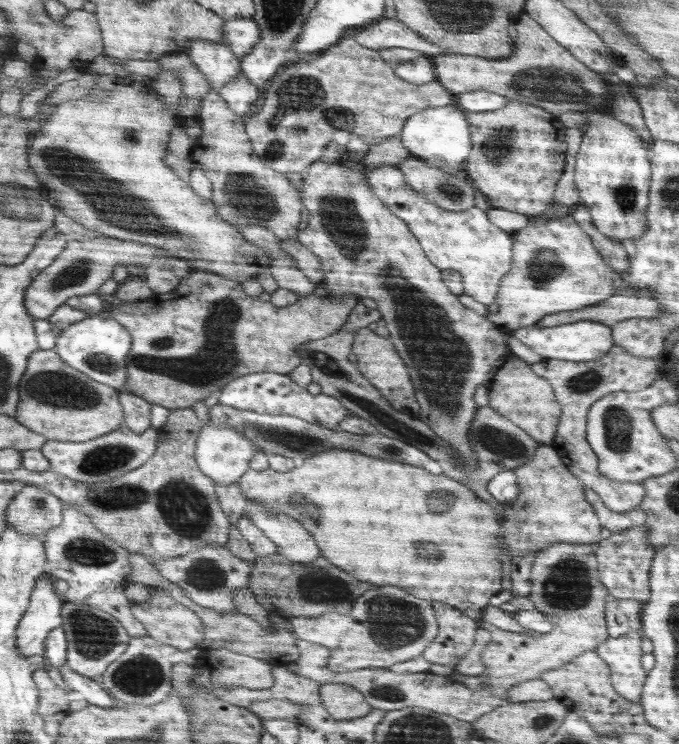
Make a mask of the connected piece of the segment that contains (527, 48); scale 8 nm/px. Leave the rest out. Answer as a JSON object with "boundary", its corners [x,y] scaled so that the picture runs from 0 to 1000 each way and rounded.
{"boundary":[[[769,19],[757,28],[763,52],[756,71],[741,79],[714,79],[708,75],[648,73],[636,81],[642,108],[669,130],[682,124],[719,121],[775,140],[786,140],[819,157],[847,149],[881,147],[895,124],[892,102],[869,94],[825,62],[786,26]]]}

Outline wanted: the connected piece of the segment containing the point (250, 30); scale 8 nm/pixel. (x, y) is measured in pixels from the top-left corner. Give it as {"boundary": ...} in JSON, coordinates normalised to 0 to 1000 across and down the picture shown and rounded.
{"boundary":[[[351,23],[328,32],[327,48],[328,58],[355,79],[383,54],[383,42],[373,24]]]}

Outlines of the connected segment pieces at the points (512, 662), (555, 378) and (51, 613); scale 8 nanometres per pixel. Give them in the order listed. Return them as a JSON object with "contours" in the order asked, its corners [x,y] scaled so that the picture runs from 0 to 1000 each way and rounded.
{"contours":[[[[816,730],[792,739],[781,777],[779,806],[786,819],[813,836],[813,845],[786,859],[705,835],[704,841],[723,855],[722,864],[716,864],[708,879],[716,903],[708,907],[714,911],[714,923],[707,929],[719,935],[747,938],[747,930],[756,922],[795,913],[795,907],[839,891],[897,858],[892,821],[898,801],[879,767],[875,731]]],[[[909,462],[881,484],[842,487],[801,481],[781,491],[786,503],[803,508],[811,516],[813,527],[826,546],[826,558],[811,599],[822,605],[837,634],[856,645],[863,655],[879,661],[887,675],[904,688],[925,688],[940,681],[951,664],[951,657],[947,648],[910,648],[885,638],[881,632],[881,614],[865,593],[866,552],[879,538],[895,530],[913,526],[941,527],[957,519],[971,507],[969,497],[973,491],[968,481],[931,478]]],[[[62,770],[53,781],[43,819],[25,845],[25,872],[32,884],[65,883],[72,851],[91,840],[88,825],[94,810],[77,789],[80,777]]]]}

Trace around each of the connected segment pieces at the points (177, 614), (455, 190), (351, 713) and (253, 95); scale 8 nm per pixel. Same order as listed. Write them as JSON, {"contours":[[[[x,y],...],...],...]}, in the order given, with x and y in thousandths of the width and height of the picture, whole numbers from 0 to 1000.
{"contours":[[[[224,789],[222,805],[205,812],[194,810],[193,817],[194,827],[212,841],[215,851],[236,866],[250,867],[264,875],[278,875],[292,871],[302,858],[303,841],[297,840],[292,828],[274,815],[258,810],[233,790]]],[[[608,210],[589,218],[585,224],[592,228],[598,247],[607,250],[616,261],[622,261],[622,263],[624,263],[627,269],[633,269],[636,274],[639,274],[639,269],[642,269],[642,276],[648,280],[669,285],[689,282],[700,277],[698,255],[689,250],[692,245],[677,242],[677,239],[672,239],[672,237],[663,237],[663,234],[654,234],[651,228],[645,228],[645,223],[633,222],[630,218],[622,215],[613,215],[613,211]]],[[[479,919],[470,931],[492,968],[526,966],[539,962],[549,952],[541,945],[539,935],[514,922],[514,919]]],[[[353,98],[321,118],[320,125],[336,138],[340,151],[345,151],[351,159],[362,161],[371,156],[368,141],[384,128],[384,121]]]]}

